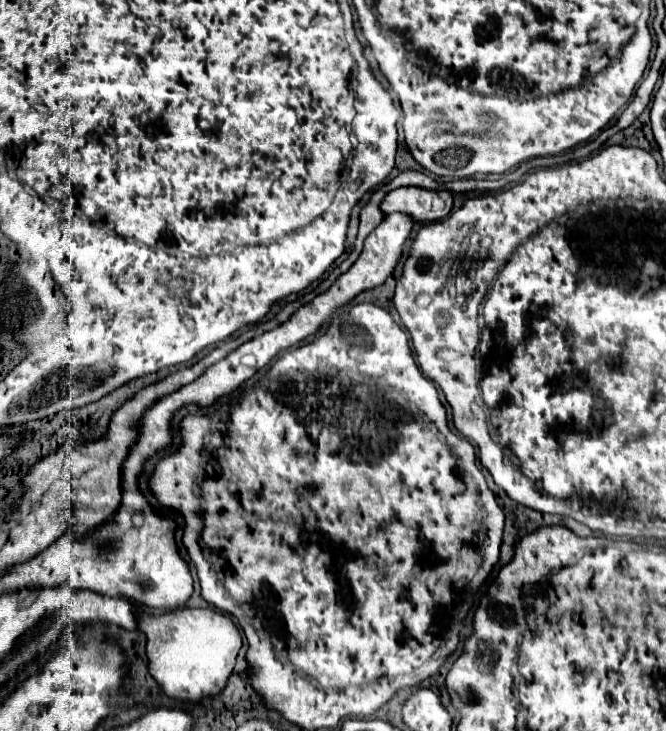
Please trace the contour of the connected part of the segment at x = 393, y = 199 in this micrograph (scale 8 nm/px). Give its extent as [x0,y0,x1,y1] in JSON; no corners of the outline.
[381,186,453,222]

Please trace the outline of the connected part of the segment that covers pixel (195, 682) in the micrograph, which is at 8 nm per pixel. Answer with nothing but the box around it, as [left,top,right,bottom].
[139,608,241,700]

